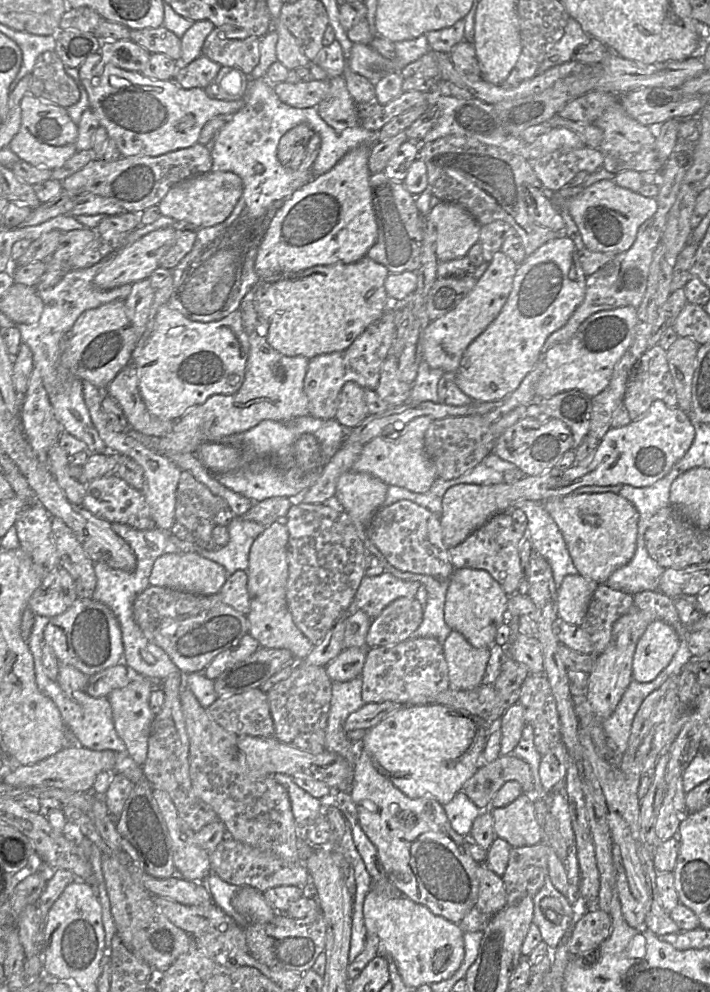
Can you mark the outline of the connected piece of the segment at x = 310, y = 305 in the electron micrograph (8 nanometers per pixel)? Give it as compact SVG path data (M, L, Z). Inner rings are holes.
M364 256L360 260L353 263L317 265L302 271L282 272L270 278L262 279L254 287L254 308L257 313L259 327L262 330L264 329L263 335L265 336L269 345L271 345L272 348L285 356L304 356L310 360L318 355L345 350L372 322L378 319L381 314L389 307L391 301L384 287L385 280L389 273L389 270L384 265Z

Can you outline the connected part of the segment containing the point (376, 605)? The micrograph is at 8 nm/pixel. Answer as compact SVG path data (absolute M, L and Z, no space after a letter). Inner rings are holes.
M388 572L365 576L355 595L353 608L365 612L373 620L395 600L415 598L420 586L417 581L402 580Z

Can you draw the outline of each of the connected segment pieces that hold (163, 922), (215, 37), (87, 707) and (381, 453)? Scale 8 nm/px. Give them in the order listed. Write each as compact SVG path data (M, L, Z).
M102 854L101 867L117 933L123 943L152 969L165 971L181 954L189 950L193 937L173 924L156 908L153 896L133 879L116 858Z
M215 27L205 40L202 55L250 75L260 60L260 43L261 38L228 38L222 27Z
M35 615L31 634L26 640L33 655L36 683L39 690L51 698L56 704L64 725L78 739L81 746L91 750L112 750L117 753L127 752L127 748L118 736L112 714L112 708L107 697L92 697L86 691L76 691L72 696L68 696L61 689L57 681L50 680L44 672L42 664L42 648L44 645L44 629L51 618Z
M420 416L413 419L396 435L378 436L364 445L352 471L369 473L388 486L398 486L415 493L427 492L438 479L437 470L425 450L425 433L434 419Z

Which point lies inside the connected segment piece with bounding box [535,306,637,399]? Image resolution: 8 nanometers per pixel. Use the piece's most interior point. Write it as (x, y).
(585, 362)

